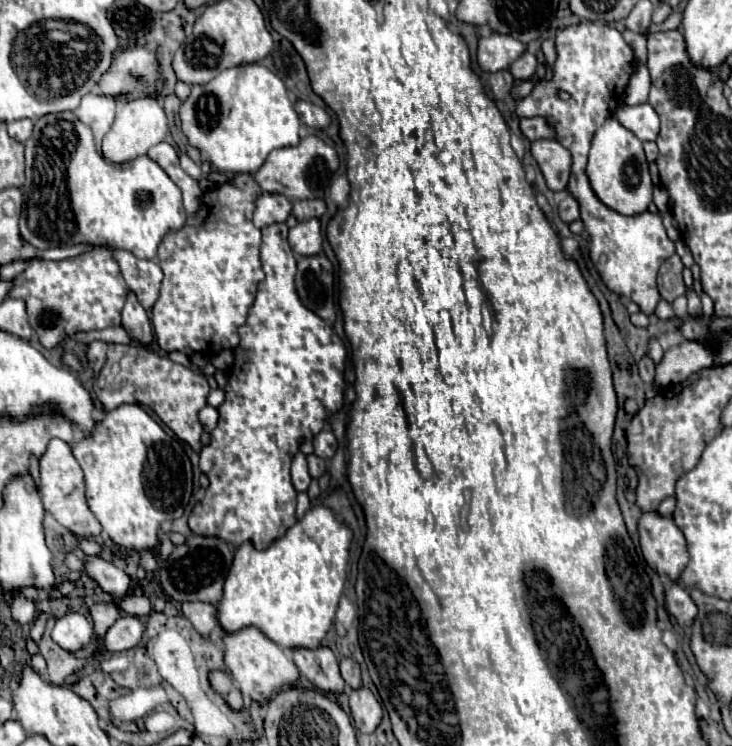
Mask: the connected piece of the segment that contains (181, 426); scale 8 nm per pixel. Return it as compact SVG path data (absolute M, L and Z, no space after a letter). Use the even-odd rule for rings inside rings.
M109 345L107 363L94 384L94 393L105 411L113 411L123 403L137 403L151 407L173 433L187 441L191 449L201 451L201 423L197 419L199 409L207 405L209 385L203 373L195 373L189 367L173 363L169 357L147 353L135 345Z

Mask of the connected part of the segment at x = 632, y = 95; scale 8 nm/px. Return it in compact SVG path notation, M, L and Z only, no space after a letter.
M637 65L635 73L629 79L629 85L625 89L625 103L627 105L641 105L647 103L647 93L649 93L651 81L649 81L649 71L645 65Z

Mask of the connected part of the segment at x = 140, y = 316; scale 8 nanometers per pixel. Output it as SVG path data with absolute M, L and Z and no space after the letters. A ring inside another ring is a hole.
M129 293L127 303L123 307L123 329L141 347L149 347L155 341L147 311L139 305L139 301L137 301L137 297L133 293Z

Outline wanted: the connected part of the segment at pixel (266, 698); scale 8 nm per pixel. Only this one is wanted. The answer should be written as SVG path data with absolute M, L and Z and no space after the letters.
M245 627L239 633L223 633L223 643L227 647L225 663L233 675L235 685L241 689L243 695L249 695L253 701L267 705L277 689L299 685L301 673L295 667L291 655L279 645L271 643L257 627Z

